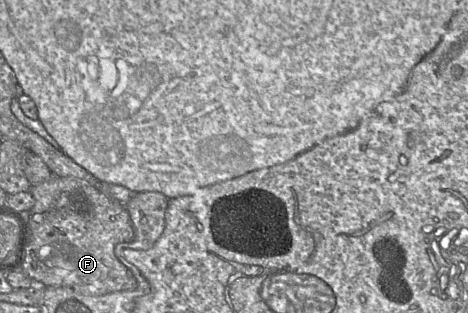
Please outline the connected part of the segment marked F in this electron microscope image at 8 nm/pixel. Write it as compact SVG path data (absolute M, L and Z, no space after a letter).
M56 175L32 185L30 193L35 204L28 212L31 237L21 269L35 284L70 287L85 295L137 287L134 275L114 252L117 244L131 241L135 235L125 204L84 180Z

